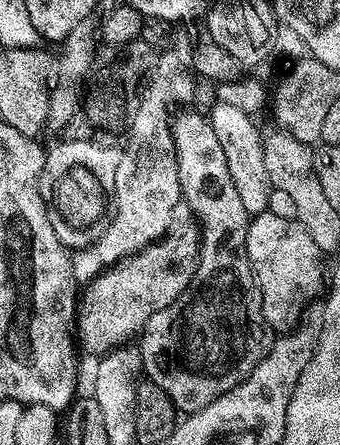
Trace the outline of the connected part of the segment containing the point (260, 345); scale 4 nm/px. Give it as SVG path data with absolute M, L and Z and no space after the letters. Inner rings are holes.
M226 152L222 154L176 154L176 158L178 159L180 172L180 193L183 201L188 202L193 215L198 219L200 260L196 264L192 284L186 288L186 292L182 292L182 296L178 296L178 300L174 300L174 304L162 308L158 312L154 312L154 316L150 316L150 320L139 335L138 349L144 361L144 374L148 378L147 381L153 386L163 386L165 390L169 391L172 403L175 404L177 411L181 415L187 416L206 408L206 404L218 400L218 396L230 392L230 388L242 384L242 380L246 380L252 375L256 365L268 354L270 324L264 318L264 299L260 293L260 283L256 281L256 272L252 269L251 259L248 258L248 223L250 215L246 212L246 204L242 204L242 196L238 196L238 188L228 171ZM164 354L169 354L173 358L172 370L164 370Z

